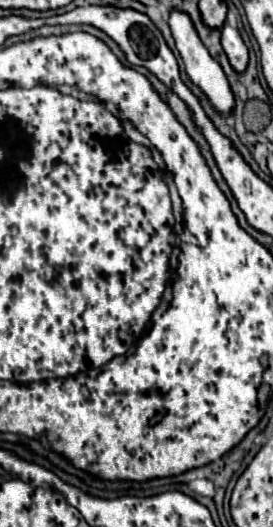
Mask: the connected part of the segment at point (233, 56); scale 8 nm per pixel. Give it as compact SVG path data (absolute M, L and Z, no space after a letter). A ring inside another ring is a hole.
M224 23L224 27L222 27L222 47L228 55L230 65L236 71L244 71L248 65L248 47L244 45L238 29L230 27L228 23Z

